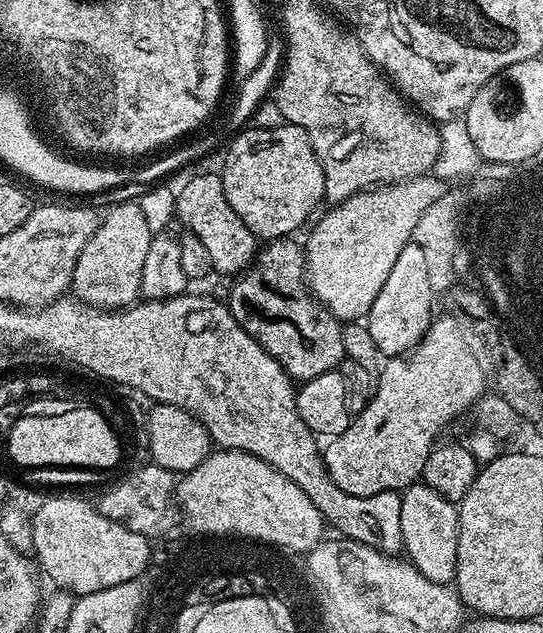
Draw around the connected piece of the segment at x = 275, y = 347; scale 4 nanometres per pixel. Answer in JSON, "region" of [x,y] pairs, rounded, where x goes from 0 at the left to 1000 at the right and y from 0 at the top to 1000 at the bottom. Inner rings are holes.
{"region":[[[517,376],[512,379],[492,381],[473,397],[471,409],[449,427],[448,433],[442,438],[436,438],[427,447],[429,452],[424,458],[424,471],[420,469],[420,482],[427,494],[440,498],[453,494],[457,496],[459,506],[451,504],[448,507],[449,518],[460,526],[462,531],[470,532],[475,537],[477,543],[484,547],[492,556],[506,562],[508,570],[530,588],[530,594],[545,603],[556,603],[562,594],[571,596],[576,600],[582,596],[591,596],[593,591],[617,586],[626,577],[628,570],[635,570],[634,548],[630,547],[630,524],[632,513],[619,499],[608,496],[602,485],[597,480],[591,480],[589,476],[567,458],[565,453],[565,438],[560,433],[560,400],[556,397],[554,387],[549,384],[543,385],[543,378],[538,376]]]}

